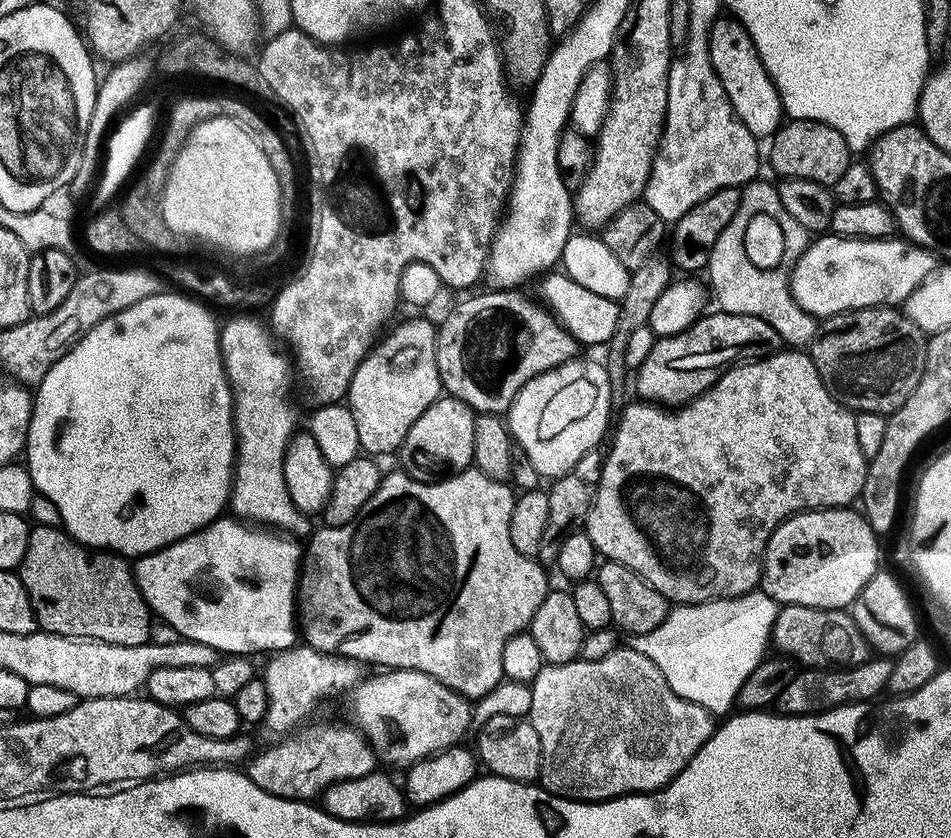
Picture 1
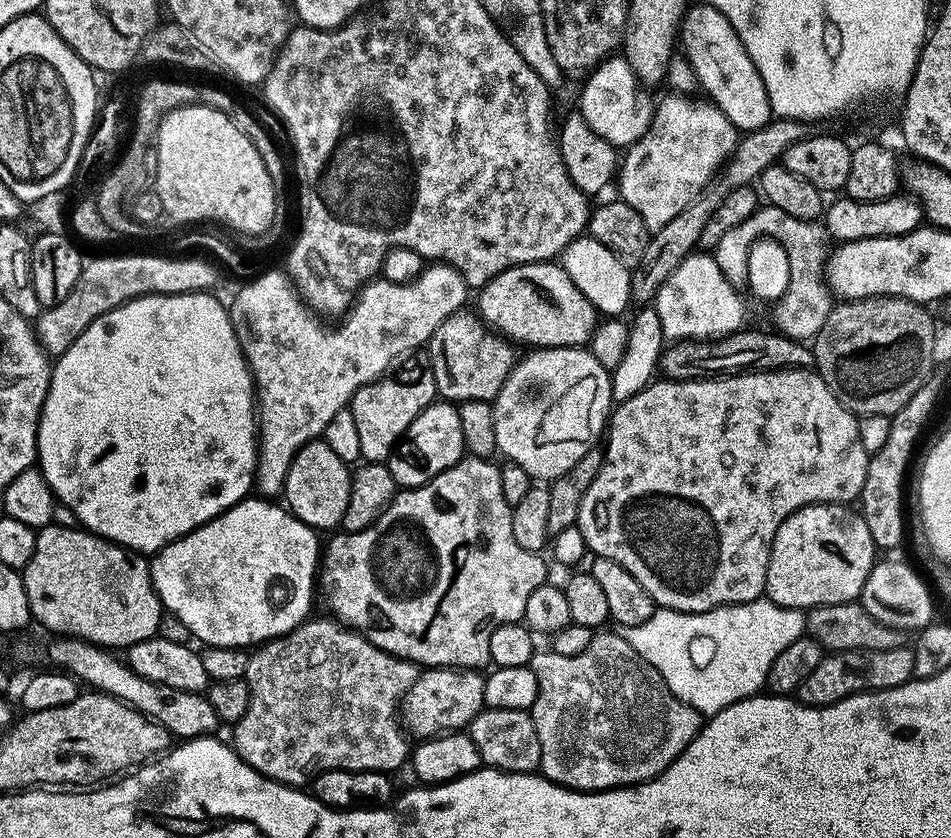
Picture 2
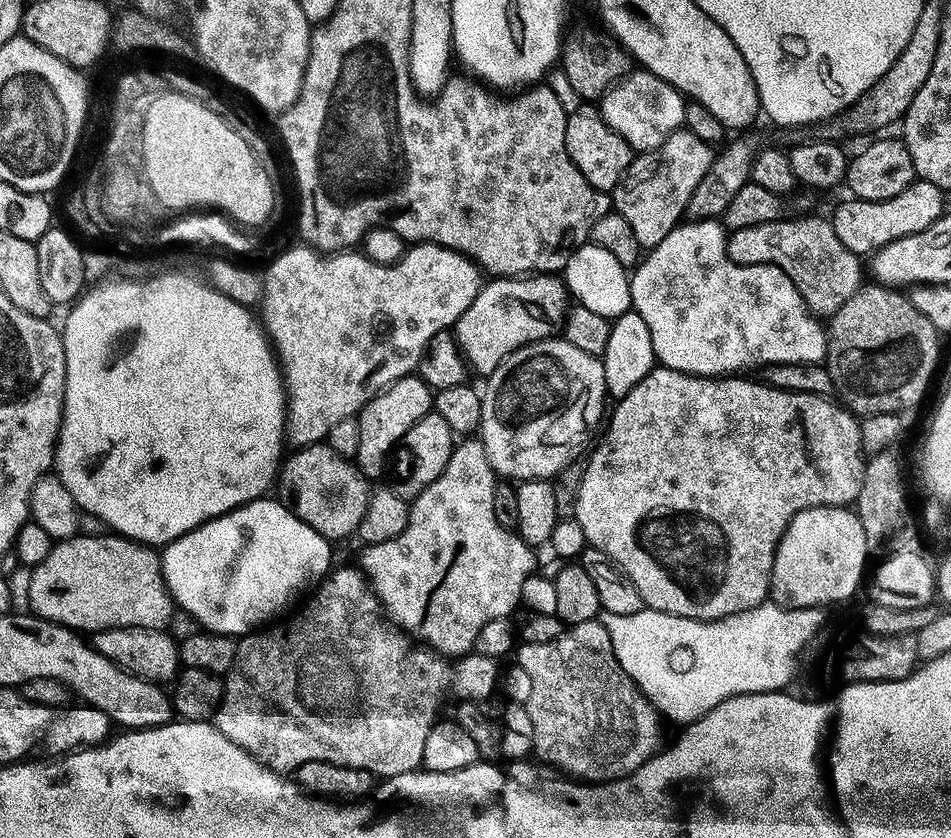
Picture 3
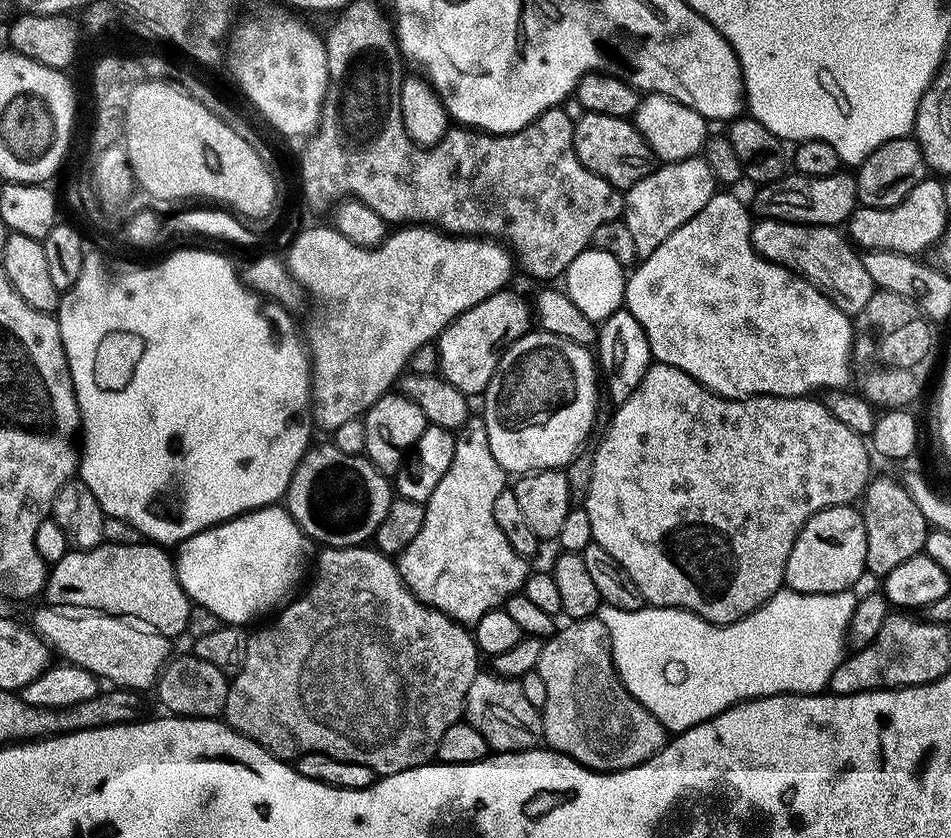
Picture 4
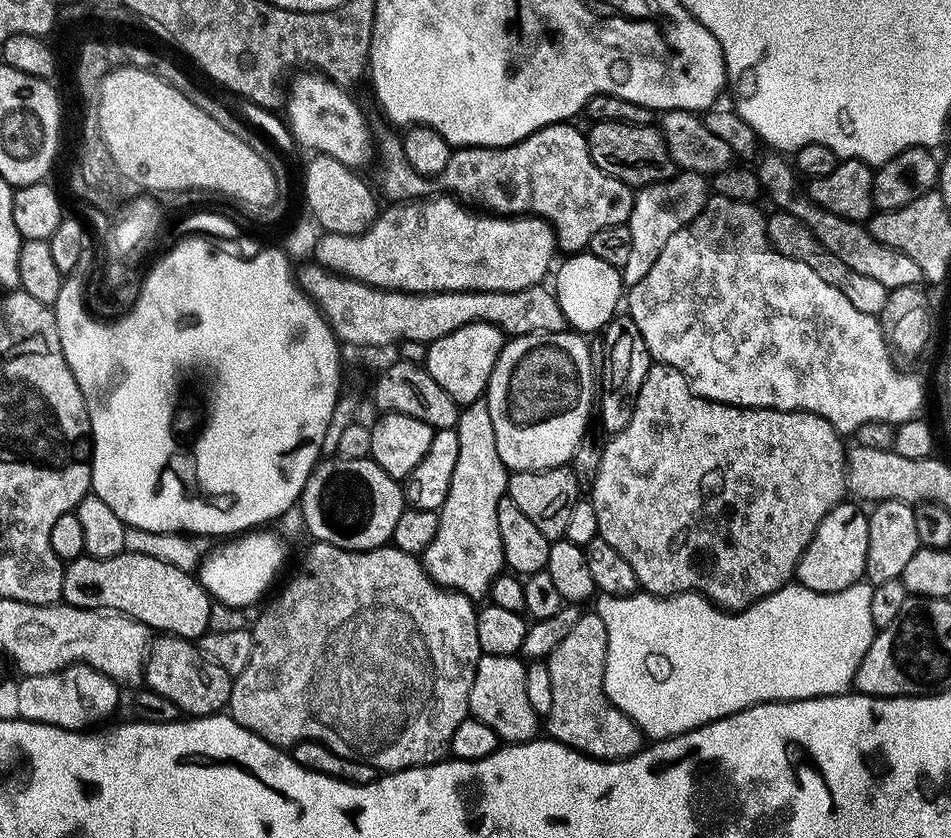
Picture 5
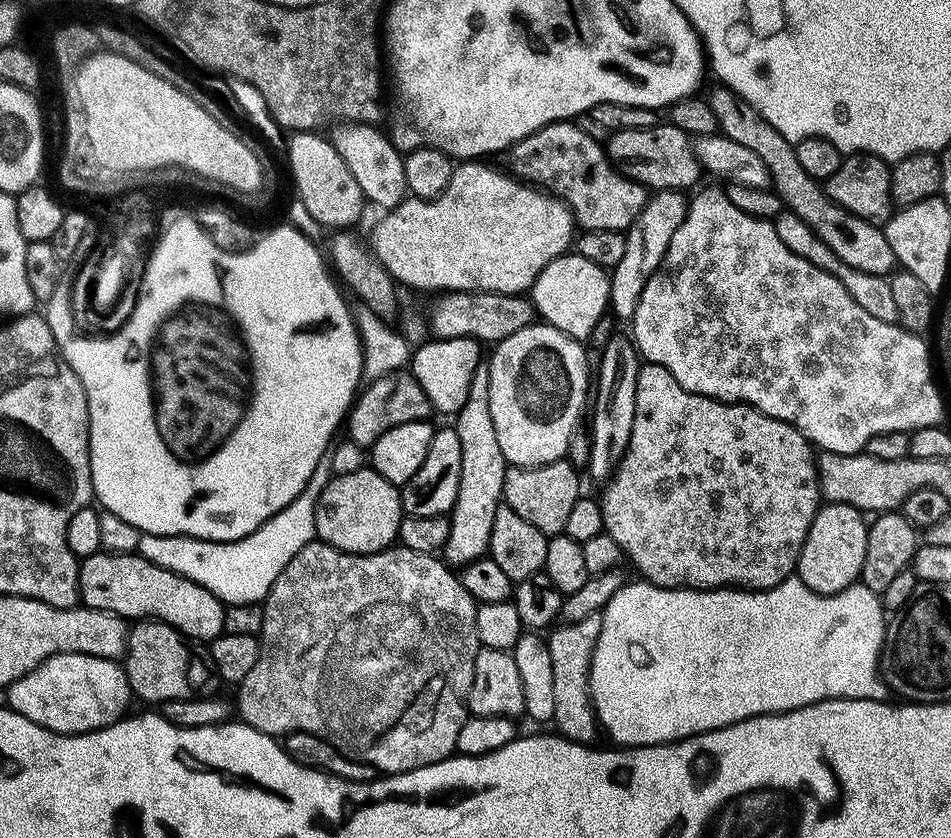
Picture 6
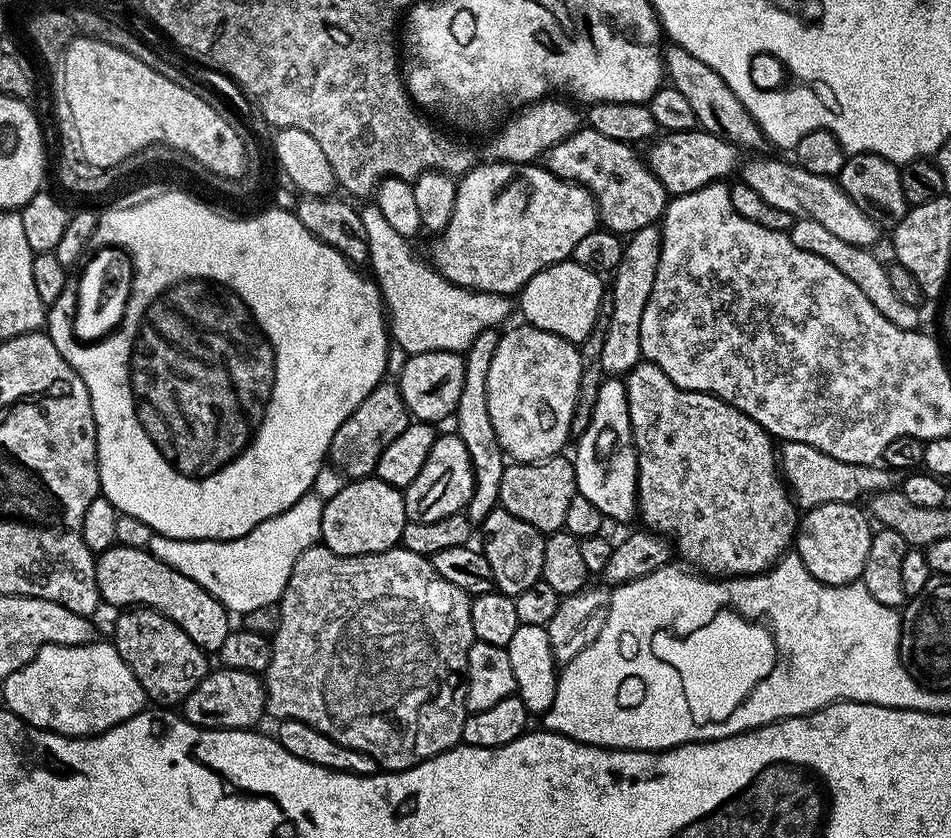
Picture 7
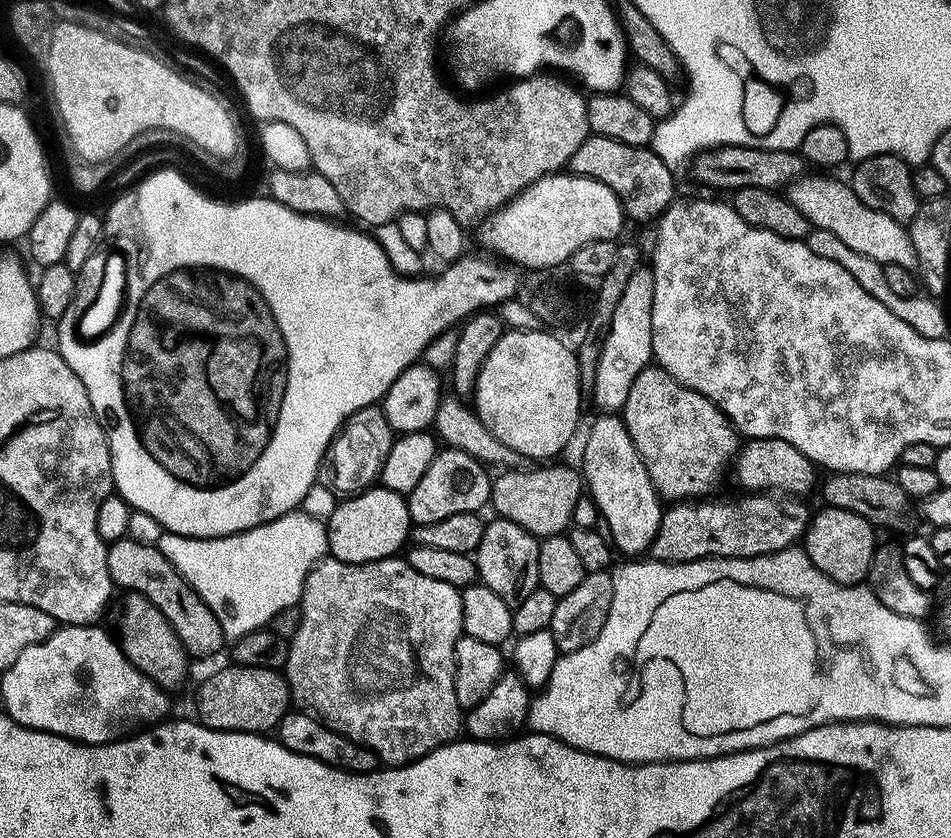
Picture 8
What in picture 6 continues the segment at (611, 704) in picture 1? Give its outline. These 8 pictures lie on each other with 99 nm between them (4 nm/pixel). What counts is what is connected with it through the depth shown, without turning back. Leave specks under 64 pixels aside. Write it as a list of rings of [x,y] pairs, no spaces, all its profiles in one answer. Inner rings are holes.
[[[603,615],[582,618],[573,624],[561,623],[551,629],[552,636],[547,637],[548,649],[550,650],[550,662],[554,662],[554,727],[559,735],[566,740],[578,744],[591,745],[592,740],[598,736],[598,721],[596,711],[592,708],[592,695],[588,689],[588,671],[592,665],[592,655],[596,649],[596,643],[602,630]]]

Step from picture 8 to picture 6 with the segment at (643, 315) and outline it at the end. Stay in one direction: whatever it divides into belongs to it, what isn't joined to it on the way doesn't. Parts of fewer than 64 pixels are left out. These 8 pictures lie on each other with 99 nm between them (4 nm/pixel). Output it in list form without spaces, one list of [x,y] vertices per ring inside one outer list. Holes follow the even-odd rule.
[[[680,190],[653,191],[642,214],[638,214],[638,218],[634,218],[634,222],[626,229],[626,251],[622,262],[618,262],[618,266],[611,269],[608,289],[610,308],[617,321],[631,321],[646,282],[660,269],[660,263],[670,246],[670,238],[674,238],[678,226],[682,226],[688,213],[689,201],[686,196],[684,200],[684,196],[685,193]]]

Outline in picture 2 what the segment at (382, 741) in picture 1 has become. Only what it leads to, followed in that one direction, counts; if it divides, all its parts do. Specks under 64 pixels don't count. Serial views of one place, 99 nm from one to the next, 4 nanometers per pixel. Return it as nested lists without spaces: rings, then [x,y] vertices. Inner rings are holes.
[[[429,668],[423,671],[402,701],[405,729],[416,738],[431,738],[467,729],[468,723],[486,707],[485,677],[480,675],[474,668]]]

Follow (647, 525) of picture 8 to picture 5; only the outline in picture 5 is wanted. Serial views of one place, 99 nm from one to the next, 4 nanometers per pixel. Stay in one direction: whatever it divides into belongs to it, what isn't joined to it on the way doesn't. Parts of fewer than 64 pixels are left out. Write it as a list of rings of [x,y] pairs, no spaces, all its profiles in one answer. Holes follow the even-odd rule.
[[[617,314],[608,321],[603,329],[604,336],[604,368],[608,371],[608,380],[612,383],[612,392],[599,397],[598,412],[600,420],[608,434],[621,432],[630,422],[632,407],[636,405],[635,396],[642,386],[642,378],[646,378],[650,357],[646,350],[646,342],[642,342],[642,334],[638,334],[638,326],[634,326],[632,317],[627,314]]]

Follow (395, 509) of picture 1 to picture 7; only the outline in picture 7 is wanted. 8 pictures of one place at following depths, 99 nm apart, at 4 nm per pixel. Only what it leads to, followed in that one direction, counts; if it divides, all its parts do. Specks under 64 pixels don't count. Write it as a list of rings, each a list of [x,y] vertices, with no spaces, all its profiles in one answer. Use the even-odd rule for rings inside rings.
[[[496,328],[482,330],[468,350],[463,353],[464,385],[462,398],[458,398],[458,406],[454,413],[456,420],[455,435],[466,442],[466,454],[470,454],[470,462],[474,470],[474,494],[468,503],[466,515],[472,522],[483,522],[486,514],[500,503],[500,487],[502,474],[506,467],[506,453],[498,442],[498,434],[494,434],[494,422],[490,422],[490,406],[488,405],[488,375],[490,362],[494,362],[494,350],[498,350],[501,333]]]

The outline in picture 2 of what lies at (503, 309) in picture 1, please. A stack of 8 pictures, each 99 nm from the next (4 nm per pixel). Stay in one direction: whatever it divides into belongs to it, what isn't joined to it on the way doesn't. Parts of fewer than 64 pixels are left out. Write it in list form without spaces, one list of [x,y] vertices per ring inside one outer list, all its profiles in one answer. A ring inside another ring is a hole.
[[[461,310],[446,318],[426,345],[426,360],[434,374],[436,395],[444,402],[495,401],[496,393],[518,359],[516,348],[504,336],[489,330],[475,311],[468,311]]]

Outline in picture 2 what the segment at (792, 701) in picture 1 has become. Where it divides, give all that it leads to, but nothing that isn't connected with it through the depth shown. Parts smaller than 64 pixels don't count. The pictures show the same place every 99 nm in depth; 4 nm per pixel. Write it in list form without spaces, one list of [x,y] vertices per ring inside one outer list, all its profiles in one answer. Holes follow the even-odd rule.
[[[901,646],[890,650],[873,652],[838,652],[825,655],[815,667],[814,672],[802,682],[798,700],[810,708],[825,708],[856,696],[859,692],[881,692],[908,683],[914,676],[912,648]]]

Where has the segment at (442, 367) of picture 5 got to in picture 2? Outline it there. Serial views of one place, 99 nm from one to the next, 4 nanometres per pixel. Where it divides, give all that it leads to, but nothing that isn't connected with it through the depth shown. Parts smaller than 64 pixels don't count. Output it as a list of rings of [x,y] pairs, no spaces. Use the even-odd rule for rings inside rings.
[[[555,261],[507,268],[484,284],[477,296],[476,310],[487,327],[532,348],[583,347],[591,341],[598,326],[598,313],[593,304],[574,285],[563,265]]]

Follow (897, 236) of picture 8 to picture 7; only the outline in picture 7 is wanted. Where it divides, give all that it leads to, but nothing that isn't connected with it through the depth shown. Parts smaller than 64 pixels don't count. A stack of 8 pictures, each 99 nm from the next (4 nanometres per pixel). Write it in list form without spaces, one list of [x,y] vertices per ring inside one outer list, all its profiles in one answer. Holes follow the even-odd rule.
[[[760,156],[757,160],[745,159],[743,172],[742,183],[750,186],[750,190],[754,190],[754,194],[758,194],[773,213],[785,212],[788,218],[818,222],[837,238],[859,248],[871,249],[872,243],[880,236],[881,229],[842,191],[833,177],[810,174],[810,170],[802,170],[795,162],[788,161],[787,164],[784,160],[771,160],[768,156]]]

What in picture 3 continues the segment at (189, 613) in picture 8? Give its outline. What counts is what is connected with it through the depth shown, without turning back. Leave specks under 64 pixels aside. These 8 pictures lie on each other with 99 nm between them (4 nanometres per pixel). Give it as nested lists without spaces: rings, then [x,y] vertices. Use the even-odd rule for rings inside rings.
[[[77,534],[65,540],[56,540],[50,554],[46,554],[46,559],[31,569],[28,604],[32,608],[29,609],[44,620],[71,628],[81,634],[105,632],[111,628],[167,629],[172,621],[174,601],[164,581],[160,558],[161,553],[155,547],[119,534]]]

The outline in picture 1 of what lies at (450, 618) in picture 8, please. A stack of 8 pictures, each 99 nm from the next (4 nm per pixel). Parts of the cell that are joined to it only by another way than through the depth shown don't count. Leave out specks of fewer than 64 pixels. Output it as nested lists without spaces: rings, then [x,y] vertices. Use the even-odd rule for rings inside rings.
[[[303,642],[287,648],[285,652],[269,655],[267,660],[268,665],[262,668],[262,679],[268,695],[266,724],[280,732],[294,727],[307,714],[308,708],[314,707],[319,700],[324,700],[335,692],[347,693],[362,679],[361,661],[345,656],[331,656]],[[316,724],[313,728],[304,728],[301,732],[294,733],[293,736],[284,736],[281,740],[274,741],[269,748],[258,752],[246,764],[250,782],[266,790],[266,794],[274,794],[287,800],[315,801],[330,785],[350,778],[362,778],[362,774],[370,774],[378,768],[378,757],[363,732],[352,726],[347,728],[344,724]]]

